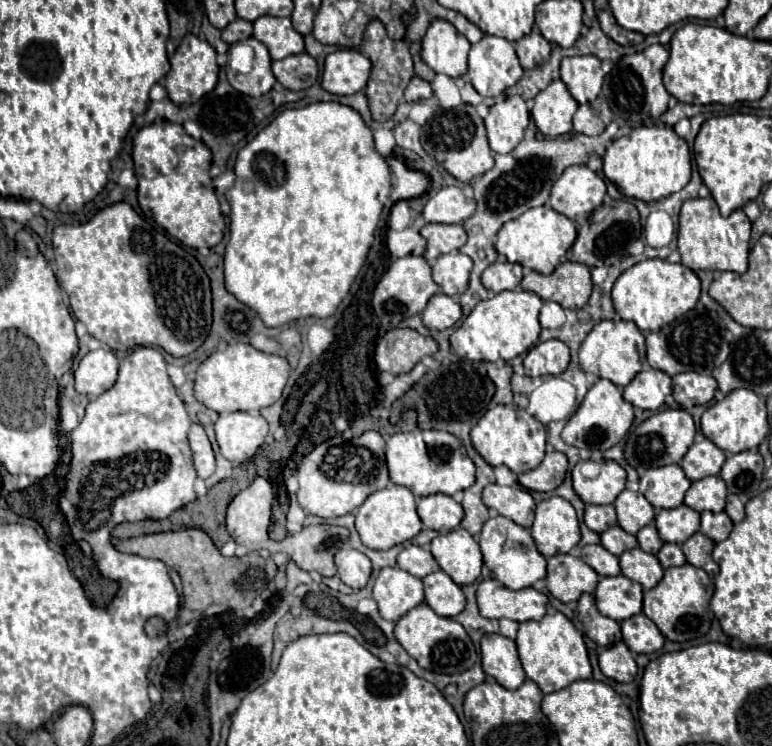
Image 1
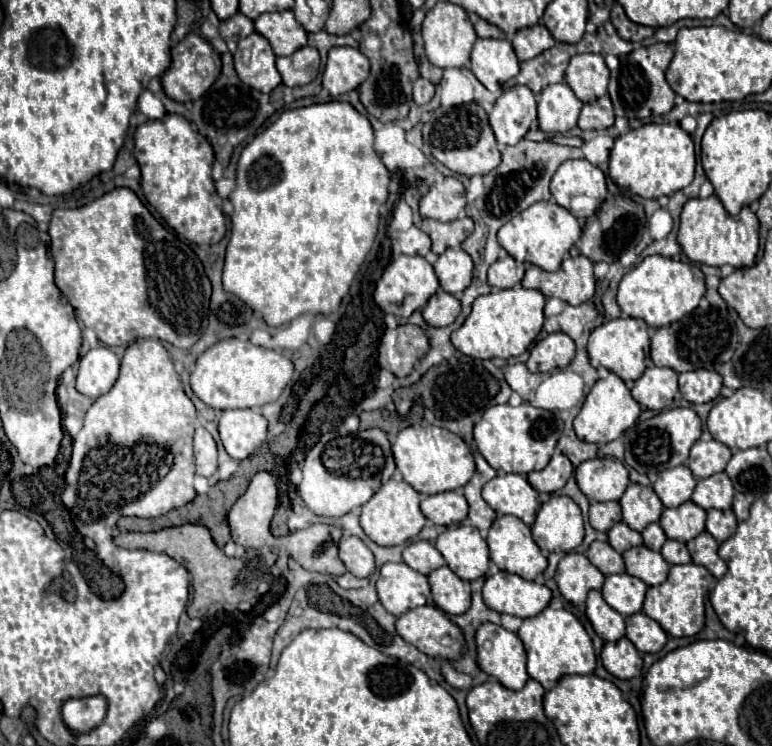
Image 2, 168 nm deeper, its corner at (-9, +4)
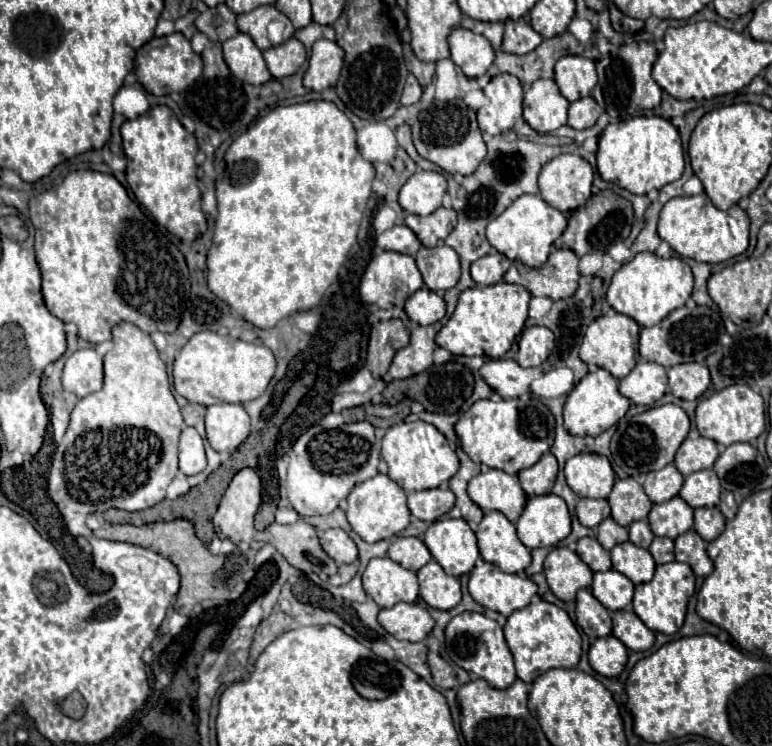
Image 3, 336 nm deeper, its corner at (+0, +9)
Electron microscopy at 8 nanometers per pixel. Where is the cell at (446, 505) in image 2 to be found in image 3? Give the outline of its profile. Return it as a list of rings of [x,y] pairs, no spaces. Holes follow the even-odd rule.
[[[432,488],[432,490],[422,490],[422,492],[410,492],[408,494],[408,508],[412,516],[424,520],[424,522],[434,522],[446,512],[450,512],[456,496],[448,488]]]

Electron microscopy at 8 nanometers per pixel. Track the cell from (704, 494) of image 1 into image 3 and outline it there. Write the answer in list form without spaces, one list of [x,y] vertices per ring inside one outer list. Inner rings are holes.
[[[700,470],[684,478],[684,486],[680,490],[680,498],[688,502],[692,508],[712,508],[720,500],[720,482],[716,480],[716,472]]]

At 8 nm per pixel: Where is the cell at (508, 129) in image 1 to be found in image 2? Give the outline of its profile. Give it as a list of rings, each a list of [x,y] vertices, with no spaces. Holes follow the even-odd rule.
[[[515,85],[509,91],[505,91],[495,101],[493,111],[489,113],[489,123],[493,127],[493,133],[495,133],[497,141],[503,145],[517,145],[525,137],[525,133],[529,131],[531,121],[535,121],[535,119],[537,119],[537,101],[535,101],[533,91],[525,85]]]

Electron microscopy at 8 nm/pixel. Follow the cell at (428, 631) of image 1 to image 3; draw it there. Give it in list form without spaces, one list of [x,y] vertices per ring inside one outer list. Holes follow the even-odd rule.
[[[398,602],[392,608],[380,610],[378,622],[396,640],[408,640],[408,642],[424,640],[434,628],[434,620],[426,608],[420,608],[418,604],[406,604],[406,602]]]

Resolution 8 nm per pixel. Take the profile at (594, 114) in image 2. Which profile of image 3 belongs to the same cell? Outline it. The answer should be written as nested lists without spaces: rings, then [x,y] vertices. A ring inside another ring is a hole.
[[[586,96],[584,100],[576,100],[568,108],[568,126],[574,130],[584,130],[594,126],[598,120],[596,100],[592,96]]]

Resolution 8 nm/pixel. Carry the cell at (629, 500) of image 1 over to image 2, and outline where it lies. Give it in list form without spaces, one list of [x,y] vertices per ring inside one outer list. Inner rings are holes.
[[[631,483],[619,503],[623,507],[623,521],[635,531],[643,531],[649,523],[659,521],[663,513],[661,499],[651,487],[639,483]]]

